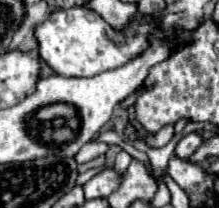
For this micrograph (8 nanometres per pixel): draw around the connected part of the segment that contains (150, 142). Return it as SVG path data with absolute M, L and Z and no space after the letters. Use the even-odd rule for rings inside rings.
M168 124L168 126L164 126L156 136L146 138L144 142L146 142L148 148L164 148L172 138L174 138L174 126Z

